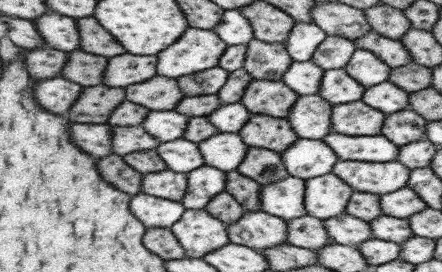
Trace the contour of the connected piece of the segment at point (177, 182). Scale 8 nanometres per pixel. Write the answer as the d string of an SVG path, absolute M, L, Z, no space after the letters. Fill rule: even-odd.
M165 169L159 172L148 172L141 177L141 193L146 195L181 202L186 190L186 173Z

